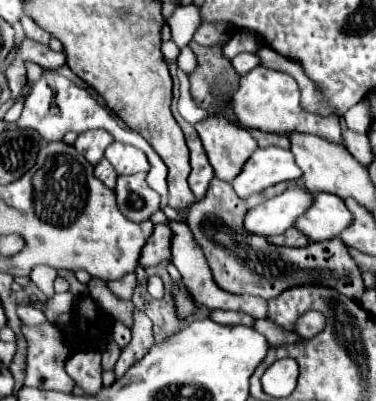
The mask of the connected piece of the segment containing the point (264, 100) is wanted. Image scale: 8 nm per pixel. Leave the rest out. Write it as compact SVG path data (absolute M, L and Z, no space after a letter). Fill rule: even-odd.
M256 67L244 77L240 77L240 87L230 97L226 109L236 117L242 127L258 129L264 133L278 133L290 137L290 133L312 133L330 143L342 145L342 129L338 117L318 117L300 107L300 89L298 83L280 71L272 71L266 67Z

